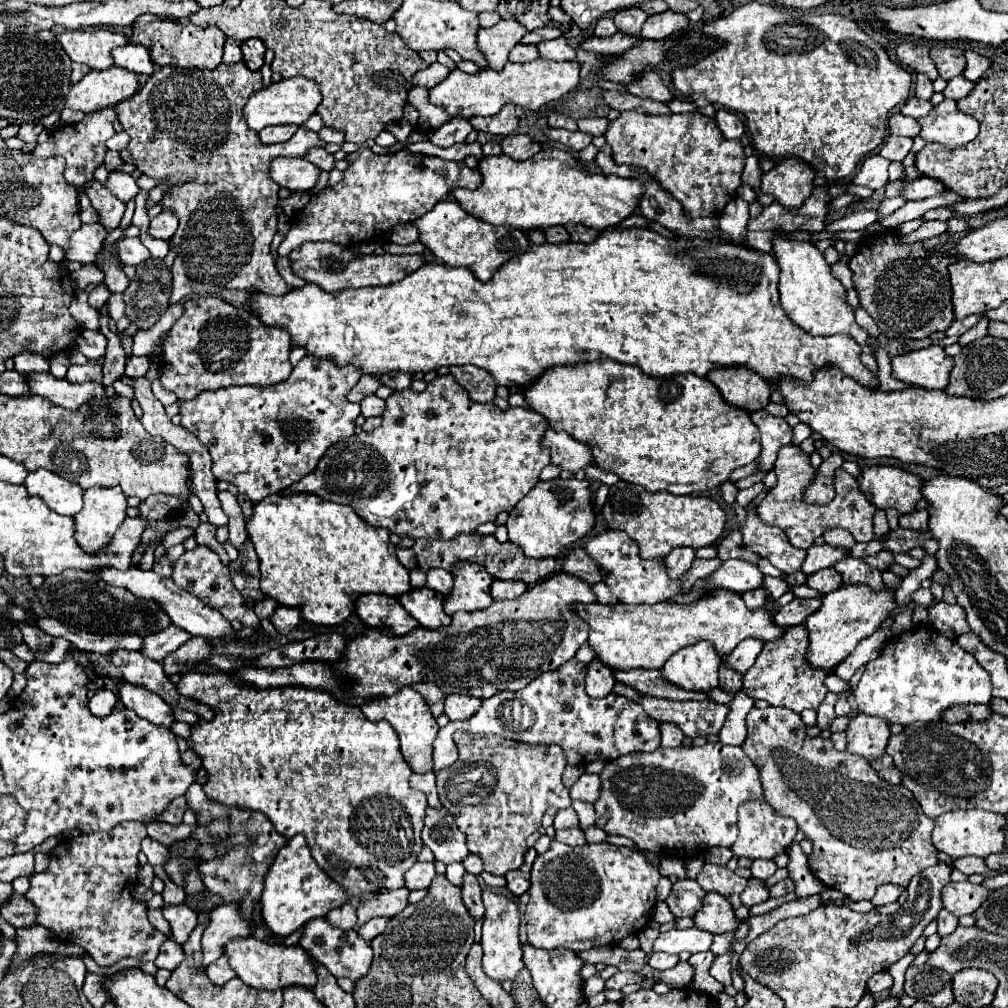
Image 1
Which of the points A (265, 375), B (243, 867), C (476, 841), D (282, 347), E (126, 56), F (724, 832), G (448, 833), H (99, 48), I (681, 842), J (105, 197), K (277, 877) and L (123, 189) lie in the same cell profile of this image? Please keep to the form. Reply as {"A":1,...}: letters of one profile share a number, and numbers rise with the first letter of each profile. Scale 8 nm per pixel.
{"A":1,"B":2,"C":3,"D":1,"E":4,"F":5,"G":6,"H":7,"I":5,"J":8,"K":9,"L":10}

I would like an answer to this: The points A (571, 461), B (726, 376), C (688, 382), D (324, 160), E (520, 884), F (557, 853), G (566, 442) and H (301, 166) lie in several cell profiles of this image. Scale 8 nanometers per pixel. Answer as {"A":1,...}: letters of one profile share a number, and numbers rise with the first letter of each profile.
{"A":1,"B":2,"C":3,"D":4,"E":5,"F":6,"G":1,"H":7}

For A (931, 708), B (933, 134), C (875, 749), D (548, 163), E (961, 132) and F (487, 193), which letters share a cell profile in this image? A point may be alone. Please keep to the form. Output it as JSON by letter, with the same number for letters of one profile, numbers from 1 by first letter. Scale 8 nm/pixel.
{"A":1,"B":2,"C":3,"D":4,"E":2,"F":4}

